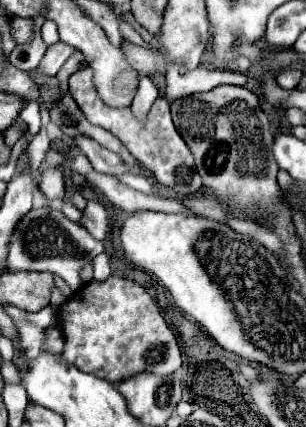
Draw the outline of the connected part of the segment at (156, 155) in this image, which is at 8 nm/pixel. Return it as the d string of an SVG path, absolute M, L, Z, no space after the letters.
M84 67L84 71L76 71L70 75L68 79L70 85L70 93L76 99L76 103L80 105L80 109L84 111L86 119L92 125L98 125L106 131L110 131L112 135L116 135L124 147L130 151L130 155L144 167L150 169L150 173L154 175L154 179L160 185L166 185L170 189L174 189L178 195L190 195L190 193L198 193L202 189L202 179L196 173L194 167L194 157L188 149L188 145L184 143L184 139L180 137L180 133L176 131L176 127L172 125L170 119L170 105L166 101L166 97L158 97L152 105L152 109L148 111L146 119L138 119L130 107L108 107L102 103L100 95L96 95L96 85L92 83L92 69Z

